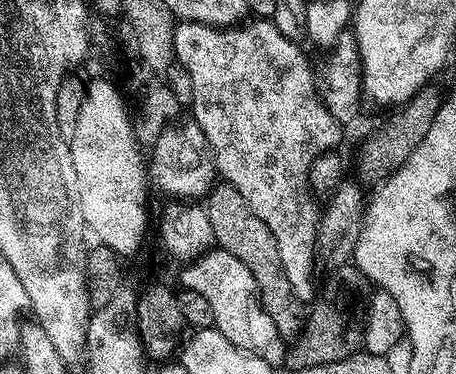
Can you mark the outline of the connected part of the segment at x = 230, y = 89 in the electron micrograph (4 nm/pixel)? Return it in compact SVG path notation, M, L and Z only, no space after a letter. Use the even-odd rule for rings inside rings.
M245 20L240 24L232 26L208 26L203 22L178 21L173 28L173 56L176 65L185 70L191 82L191 116L203 128L207 136L209 146L213 150L213 163L217 166L217 173L224 181L231 183L239 196L247 200L251 212L271 228L271 236L275 236L275 245L279 247L279 260L283 260L283 272L287 272L287 280L291 283L291 292L302 304L309 304L314 301L315 288L313 290L313 264L315 265L315 251L317 248L317 224L319 221L319 210L316 210L315 199L310 193L308 170L311 168L312 161L320 154L327 153L334 149L335 144L341 138L342 123L337 122L329 109L325 106L325 99L319 93L319 82L313 78L313 70L309 67L309 62L305 59L305 54L301 51L302 47L293 42L271 20Z

